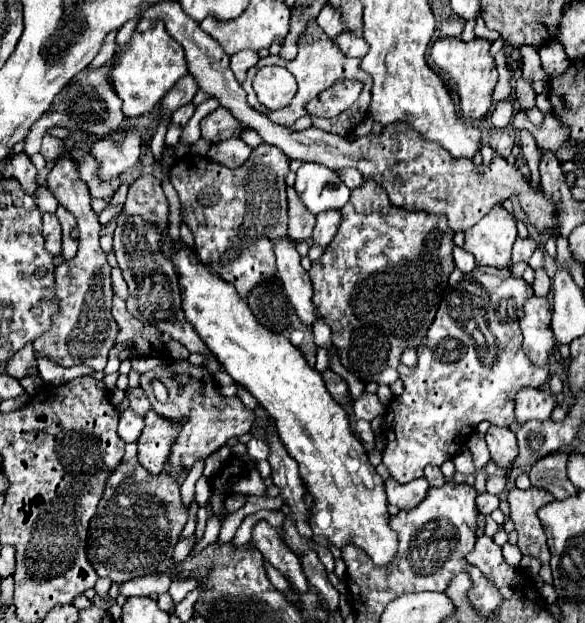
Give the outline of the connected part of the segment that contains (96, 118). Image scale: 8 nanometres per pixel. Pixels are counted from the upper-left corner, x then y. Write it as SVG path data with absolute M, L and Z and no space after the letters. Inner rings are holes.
M113 58L109 62L105 62L99 68L83 68L53 100L49 112L45 112L45 116L31 128L29 132L29 144L25 144L25 152L27 154L37 154L41 148L41 138L43 134L53 128L53 126L75 126L75 130L81 128L83 134L91 134L91 136L111 136L115 132L119 132L123 128L125 122L125 114L121 110L121 98L115 92L115 86L111 82L111 70L113 70Z

